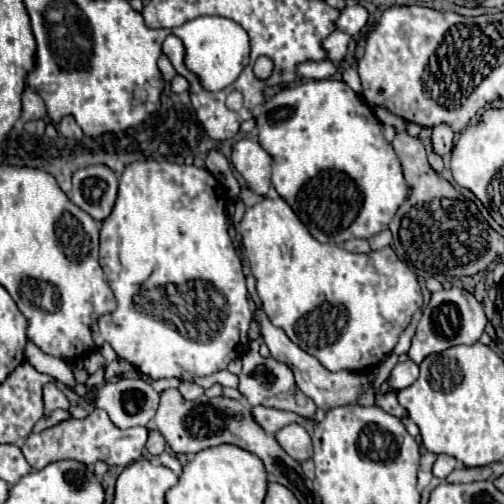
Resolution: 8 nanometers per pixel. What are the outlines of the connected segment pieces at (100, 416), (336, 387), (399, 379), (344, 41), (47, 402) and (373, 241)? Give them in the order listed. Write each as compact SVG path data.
M96 408L88 418L84 420L68 420L68 424L60 424L60 428L50 428L48 432L32 432L24 444L22 444L22 454L26 456L28 464L34 470L42 470L44 466L48 466L50 462L58 462L58 460L78 460L86 466L92 466L98 460L108 462L110 466L128 466L132 462L136 462L136 458L142 456L144 444L148 440L148 428L136 426L136 428L128 428L128 430L120 430L112 424L112 420L108 418L108 414L100 408Z
M258 306L258 308L254 310L254 320L256 320L258 326L260 326L260 334L262 334L262 338L264 338L264 344L268 346L272 358L278 360L278 362L282 362L282 364L286 364L286 366L294 372L296 386L298 386L306 396L310 396L310 398L318 404L318 408L330 410L330 408L334 408L334 406L354 404L356 398L358 398L358 394L360 394L360 390L362 390L364 386L372 384L376 372L364 374L364 372L344 372L344 370L340 370L340 372L330 372L330 370L326 370L314 356L310 356L310 354L306 354L304 350L300 350L300 348L286 336L286 332L284 332L282 328L274 326L274 324L268 320L266 312L262 310L262 306Z
M406 360L406 362L398 362L394 366L394 370L390 372L388 384L394 390L402 390L402 388L408 388L410 384L414 384L416 378L418 378L418 366L412 364L412 360Z
M332 32L332 36L328 40L324 40L324 48L328 48L328 58L334 62L334 64L342 64L342 58L346 54L346 48L350 46L352 36L346 34L346 32Z
M46 384L42 390L42 400L44 400L44 410L56 410L56 408L68 408L68 400L64 396L64 392L56 386L56 384Z
M389 229L384 230L380 234L377 234L369 239L370 247L372 250L380 250L386 246L389 246L392 242L392 234Z

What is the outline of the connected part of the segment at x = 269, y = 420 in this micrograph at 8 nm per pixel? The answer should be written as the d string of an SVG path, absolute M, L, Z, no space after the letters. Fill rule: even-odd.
M254 406L252 408L252 416L258 422L258 426L266 432L266 434L274 434L280 428L284 428L290 422L300 422L300 424L312 424L300 416L296 416L294 412L284 412L284 410L276 410L276 408L264 408L264 406Z

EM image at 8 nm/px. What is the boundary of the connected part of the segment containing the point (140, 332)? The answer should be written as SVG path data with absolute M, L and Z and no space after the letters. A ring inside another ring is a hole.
M142 160L142 162L132 162L124 168L122 178L120 178L120 188L118 188L118 200L112 210L112 216L104 220L102 230L100 230L100 264L104 268L106 280L118 300L118 308L112 314L106 314L98 320L98 332L100 336L114 348L118 358L128 360L134 364L144 376L158 380L158 378L180 378L180 380L192 380L198 376L210 376L218 370L224 370L232 360L240 358L244 350L248 348L248 328L252 322L252 310L248 304L248 292L246 292L246 278L242 274L240 260L234 252L232 240L228 236L226 228L226 190L224 186L204 168L196 166L186 166L186 164L174 164L174 162L156 162L156 160ZM216 290L222 296L222 306L218 308L210 300L210 292Z

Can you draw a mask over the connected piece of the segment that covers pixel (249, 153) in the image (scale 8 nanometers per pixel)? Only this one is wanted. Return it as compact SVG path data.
M245 137L237 142L232 150L231 163L240 172L240 176L246 180L250 190L266 196L270 188L272 158L258 144L258 140Z

